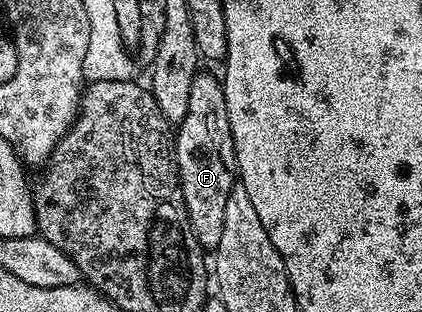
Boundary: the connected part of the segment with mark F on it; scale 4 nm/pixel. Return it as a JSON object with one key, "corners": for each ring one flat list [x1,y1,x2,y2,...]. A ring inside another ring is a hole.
{"corners":[[199,72,193,77,187,114,178,123,174,137,174,154,180,173,181,190,197,242,207,250,214,249,223,234,227,197,237,180,234,140,230,134,226,94,222,81]]}

